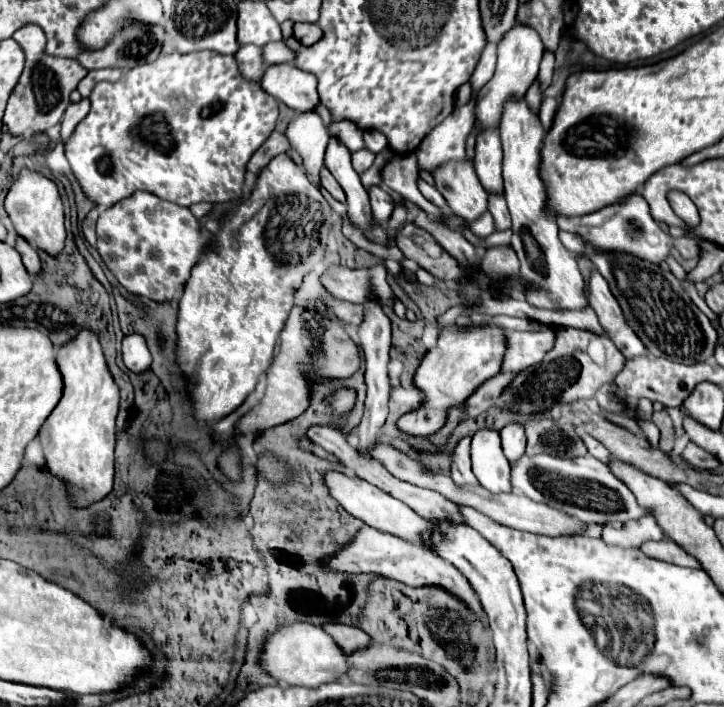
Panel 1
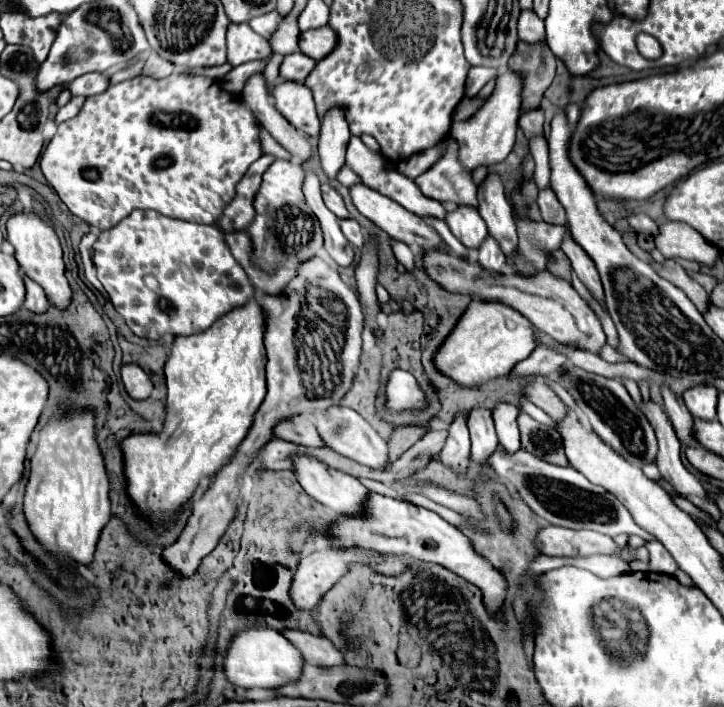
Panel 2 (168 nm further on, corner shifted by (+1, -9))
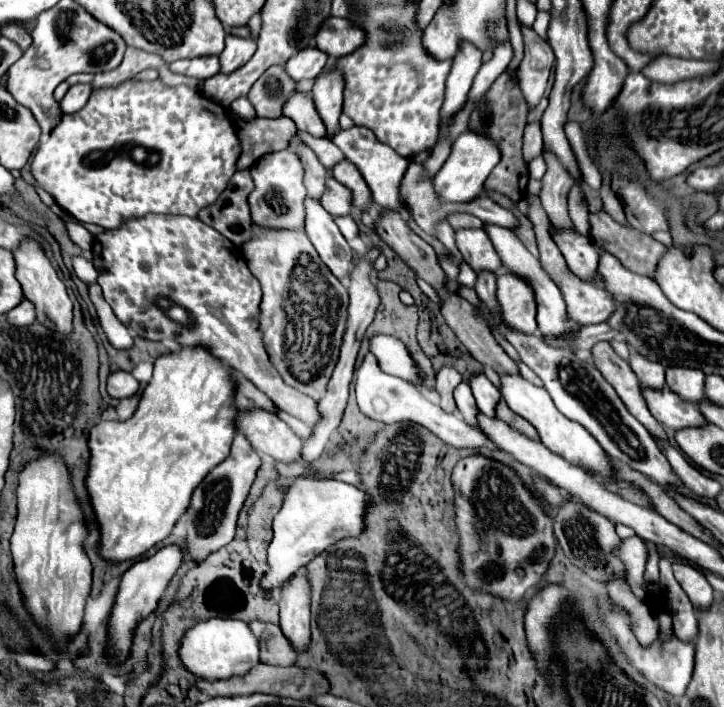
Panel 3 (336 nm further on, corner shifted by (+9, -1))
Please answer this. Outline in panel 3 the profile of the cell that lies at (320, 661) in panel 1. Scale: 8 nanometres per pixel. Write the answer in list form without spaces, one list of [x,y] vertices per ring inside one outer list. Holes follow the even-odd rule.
[[[211,618],[197,622],[183,634],[179,642],[179,662],[197,678],[221,680],[249,672],[253,664],[259,664],[259,644],[245,622],[231,618]]]

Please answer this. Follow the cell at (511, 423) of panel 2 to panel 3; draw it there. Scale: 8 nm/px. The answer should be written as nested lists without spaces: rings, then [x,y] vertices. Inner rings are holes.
[[[483,372],[471,374],[469,380],[471,380],[469,386],[471,386],[471,390],[473,390],[473,396],[475,396],[477,408],[479,408],[485,416],[493,418],[493,406],[495,406],[495,404],[499,402],[499,398],[501,398],[499,390],[487,380],[487,376],[485,376]]]

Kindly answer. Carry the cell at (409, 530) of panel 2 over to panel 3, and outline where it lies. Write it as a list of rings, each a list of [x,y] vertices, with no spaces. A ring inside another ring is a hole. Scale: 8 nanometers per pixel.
[[[297,478],[283,498],[283,506],[273,518],[273,540],[267,548],[269,570],[261,578],[261,590],[273,594],[281,590],[303,566],[307,566],[325,548],[345,536],[357,536],[363,528],[365,504],[369,496],[353,484],[337,480]]]

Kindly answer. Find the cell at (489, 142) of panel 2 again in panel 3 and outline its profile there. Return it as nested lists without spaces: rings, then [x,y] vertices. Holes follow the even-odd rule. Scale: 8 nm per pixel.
[[[463,132],[453,142],[453,152],[447,160],[447,164],[437,172],[433,180],[433,188],[441,202],[471,202],[483,194],[483,182],[491,174],[499,160],[497,146],[491,140],[485,140],[485,136],[477,136],[475,132]]]

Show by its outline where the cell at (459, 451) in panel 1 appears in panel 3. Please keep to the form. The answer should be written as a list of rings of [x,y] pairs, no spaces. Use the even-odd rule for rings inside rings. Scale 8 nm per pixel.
[[[441,366],[437,370],[437,392],[439,392],[439,406],[445,412],[453,412],[455,410],[455,400],[453,400],[453,378],[455,378],[455,386],[463,380],[463,376],[453,368],[453,366]]]

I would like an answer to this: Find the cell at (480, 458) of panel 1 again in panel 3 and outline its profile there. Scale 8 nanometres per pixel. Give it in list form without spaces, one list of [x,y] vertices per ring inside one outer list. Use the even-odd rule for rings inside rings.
[[[461,382],[461,384],[455,388],[453,396],[455,396],[455,404],[457,404],[457,410],[459,410],[459,414],[463,416],[463,420],[465,420],[467,424],[475,426],[475,416],[477,416],[479,410],[477,410],[477,404],[475,404],[475,398],[473,398],[473,394],[471,394],[469,384],[467,384],[467,382]]]

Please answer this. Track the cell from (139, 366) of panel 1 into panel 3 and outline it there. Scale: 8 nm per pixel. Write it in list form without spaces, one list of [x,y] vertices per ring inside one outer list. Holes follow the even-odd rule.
[[[117,370],[107,380],[107,392],[111,398],[127,398],[139,390],[139,382],[123,370]]]

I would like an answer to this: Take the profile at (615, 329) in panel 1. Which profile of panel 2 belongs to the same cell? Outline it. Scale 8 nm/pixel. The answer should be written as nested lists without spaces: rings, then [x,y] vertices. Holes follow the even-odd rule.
[[[565,236],[563,252],[569,256],[575,274],[577,274],[579,280],[585,284],[585,288],[589,290],[589,294],[591,294],[597,302],[601,302],[601,300],[603,300],[603,288],[601,288],[601,280],[599,280],[599,276],[597,276],[597,268],[595,268],[595,264],[593,264],[593,260],[589,260],[589,256],[571,240],[571,236]]]

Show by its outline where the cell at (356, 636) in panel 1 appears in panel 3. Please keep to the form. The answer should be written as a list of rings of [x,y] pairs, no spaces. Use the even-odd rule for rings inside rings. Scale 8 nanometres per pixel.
[[[249,622],[247,624],[251,632],[257,636],[261,644],[261,662],[273,664],[273,666],[291,666],[297,660],[297,652],[293,652],[293,646],[285,636],[281,634],[281,628],[275,624],[261,624],[261,622]]]

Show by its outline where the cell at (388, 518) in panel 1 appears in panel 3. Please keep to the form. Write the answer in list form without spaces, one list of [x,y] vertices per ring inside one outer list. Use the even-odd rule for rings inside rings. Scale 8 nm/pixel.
[[[261,408],[249,412],[237,410],[235,428],[245,434],[257,452],[281,462],[299,462],[303,442],[273,412]]]

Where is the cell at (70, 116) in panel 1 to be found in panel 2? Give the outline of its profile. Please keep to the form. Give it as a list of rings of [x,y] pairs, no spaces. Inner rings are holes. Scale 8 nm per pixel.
[[[79,96],[79,98],[71,98],[71,102],[69,102],[67,106],[63,106],[63,108],[59,110],[59,114],[55,116],[55,124],[63,124],[63,122],[75,118],[75,116],[81,112],[83,102],[85,102],[83,96]]]

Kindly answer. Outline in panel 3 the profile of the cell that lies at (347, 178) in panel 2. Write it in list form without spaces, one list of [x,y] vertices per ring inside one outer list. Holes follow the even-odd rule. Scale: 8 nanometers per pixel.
[[[299,132],[299,138],[303,140],[303,144],[307,144],[307,148],[311,148],[315,152],[315,156],[319,158],[319,162],[331,170],[331,166],[337,160],[343,160],[343,152],[331,142],[331,138],[311,138],[305,132]]]

